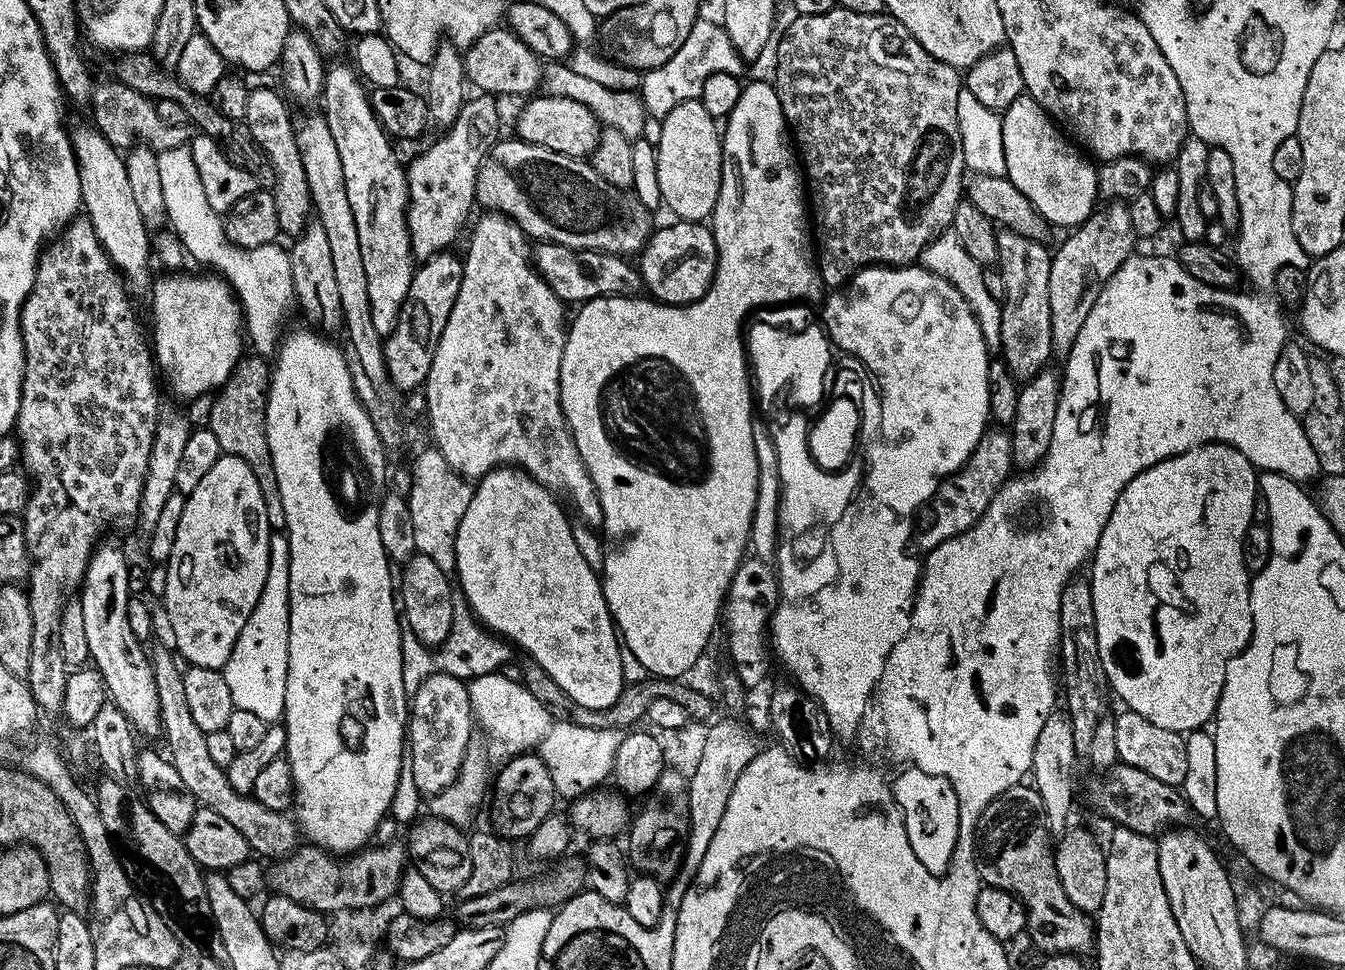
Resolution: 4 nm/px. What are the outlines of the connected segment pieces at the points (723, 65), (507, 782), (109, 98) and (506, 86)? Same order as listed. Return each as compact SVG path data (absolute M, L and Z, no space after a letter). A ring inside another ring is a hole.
M701 18L691 28L689 37L679 47L674 57L662 66L647 69L643 73L642 85L638 92L649 117L663 119L681 102L699 99L702 86L711 74L732 73L741 77L744 68L746 68L745 61L737 54L723 25L717 21L714 23L707 18Z
M521 754L511 757L508 764L496 776L496 785L492 788L492 824L499 835L507 838L509 841L516 842L519 836L528 838L534 830L547 816L557 807L556 804L556 784L552 781L552 772L549 761L544 760L538 754Z
M117 80L95 85L90 111L94 116L92 122L96 128L107 141L121 150L131 149L136 143L161 153L166 149L185 147L194 135L193 127L189 123L170 126L169 123L163 122L153 101Z
M507 26L491 28L489 32L478 37L469 48L463 49L462 55L467 83L471 87L473 84L477 93L491 94L496 98L501 98L500 96L528 98L541 87L541 57L537 56L532 48L526 42L522 42L522 38L518 38Z

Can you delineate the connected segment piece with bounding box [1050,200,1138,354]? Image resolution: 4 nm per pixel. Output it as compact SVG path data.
M1122 200L1104 202L1088 215L1088 219L1076 225L1067 233L1068 236L1060 244L1060 249L1052 252L1050 262L1050 334L1052 335L1052 351L1056 354L1067 354L1078 338L1078 330L1082 330L1090 310L1094 310L1094 302L1098 302L1098 294L1102 294L1105 282L1111 278L1126 262L1128 256L1133 255L1132 248L1138 243L1138 237L1130 222L1130 210Z

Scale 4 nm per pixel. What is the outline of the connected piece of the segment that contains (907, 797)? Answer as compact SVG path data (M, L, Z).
M908 766L905 769L905 772L894 780L892 795L895 796L896 805L904 815L906 834L910 838L910 850L914 850L914 858L918 858L918 862L928 864L930 860L928 856L936 852L935 846L928 844L932 840L932 832L944 831L948 844L942 845L937 850L936 856L940 860L947 861L954 854L960 833L960 818L957 815L960 811L958 794L945 776L935 776L933 772L924 772L915 766Z

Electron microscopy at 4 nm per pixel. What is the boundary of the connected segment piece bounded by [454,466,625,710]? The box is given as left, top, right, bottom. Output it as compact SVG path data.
M501 466L493 468L491 472L479 477L466 514L463 515L458 525L454 576L457 576L455 579L458 581L459 591L460 588L464 591L464 596L468 599L473 614L481 620L477 621L485 629L491 630L495 635L513 645L519 646L521 644L525 648L523 651L527 655L533 656L542 666L542 670L546 670L546 674L550 674L550 678L554 678L554 682L558 682L558 686L562 686L562 690L566 690L566 694L570 694L570 698L574 698L574 702L578 702L578 706L586 706L590 710L604 710L606 706L612 706L614 702L618 702L624 689L622 640L608 609L601 577L594 570L590 570L586 558L582 558L581 552L578 551L578 545L574 543L574 534L572 533L573 521L568 520L567 514L560 509L559 503L561 504L561 501L553 493L541 486L534 477L526 475L518 468Z

